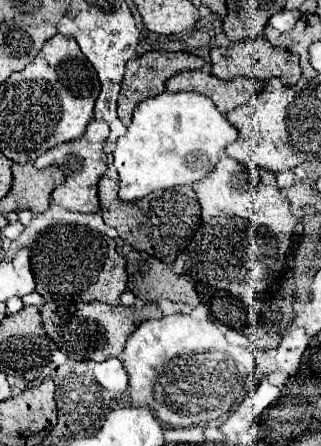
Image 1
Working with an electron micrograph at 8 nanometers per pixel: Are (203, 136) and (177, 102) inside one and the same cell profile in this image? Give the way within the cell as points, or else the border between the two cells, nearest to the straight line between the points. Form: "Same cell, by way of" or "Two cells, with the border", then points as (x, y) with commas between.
Same cell, by way of (185, 122)

